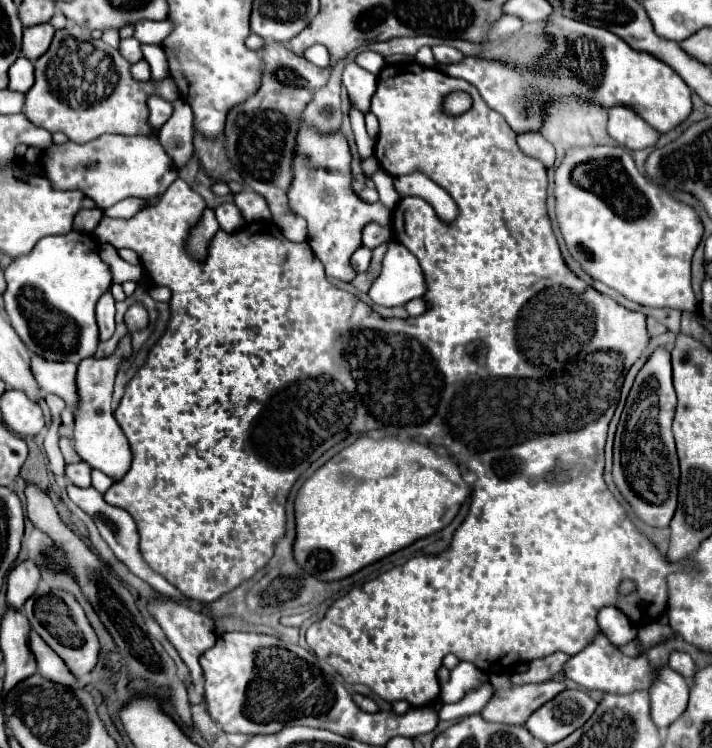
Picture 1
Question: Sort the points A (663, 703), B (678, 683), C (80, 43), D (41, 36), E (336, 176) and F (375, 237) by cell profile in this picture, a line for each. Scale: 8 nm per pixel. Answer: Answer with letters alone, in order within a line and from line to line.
A B
C
D
E
F

